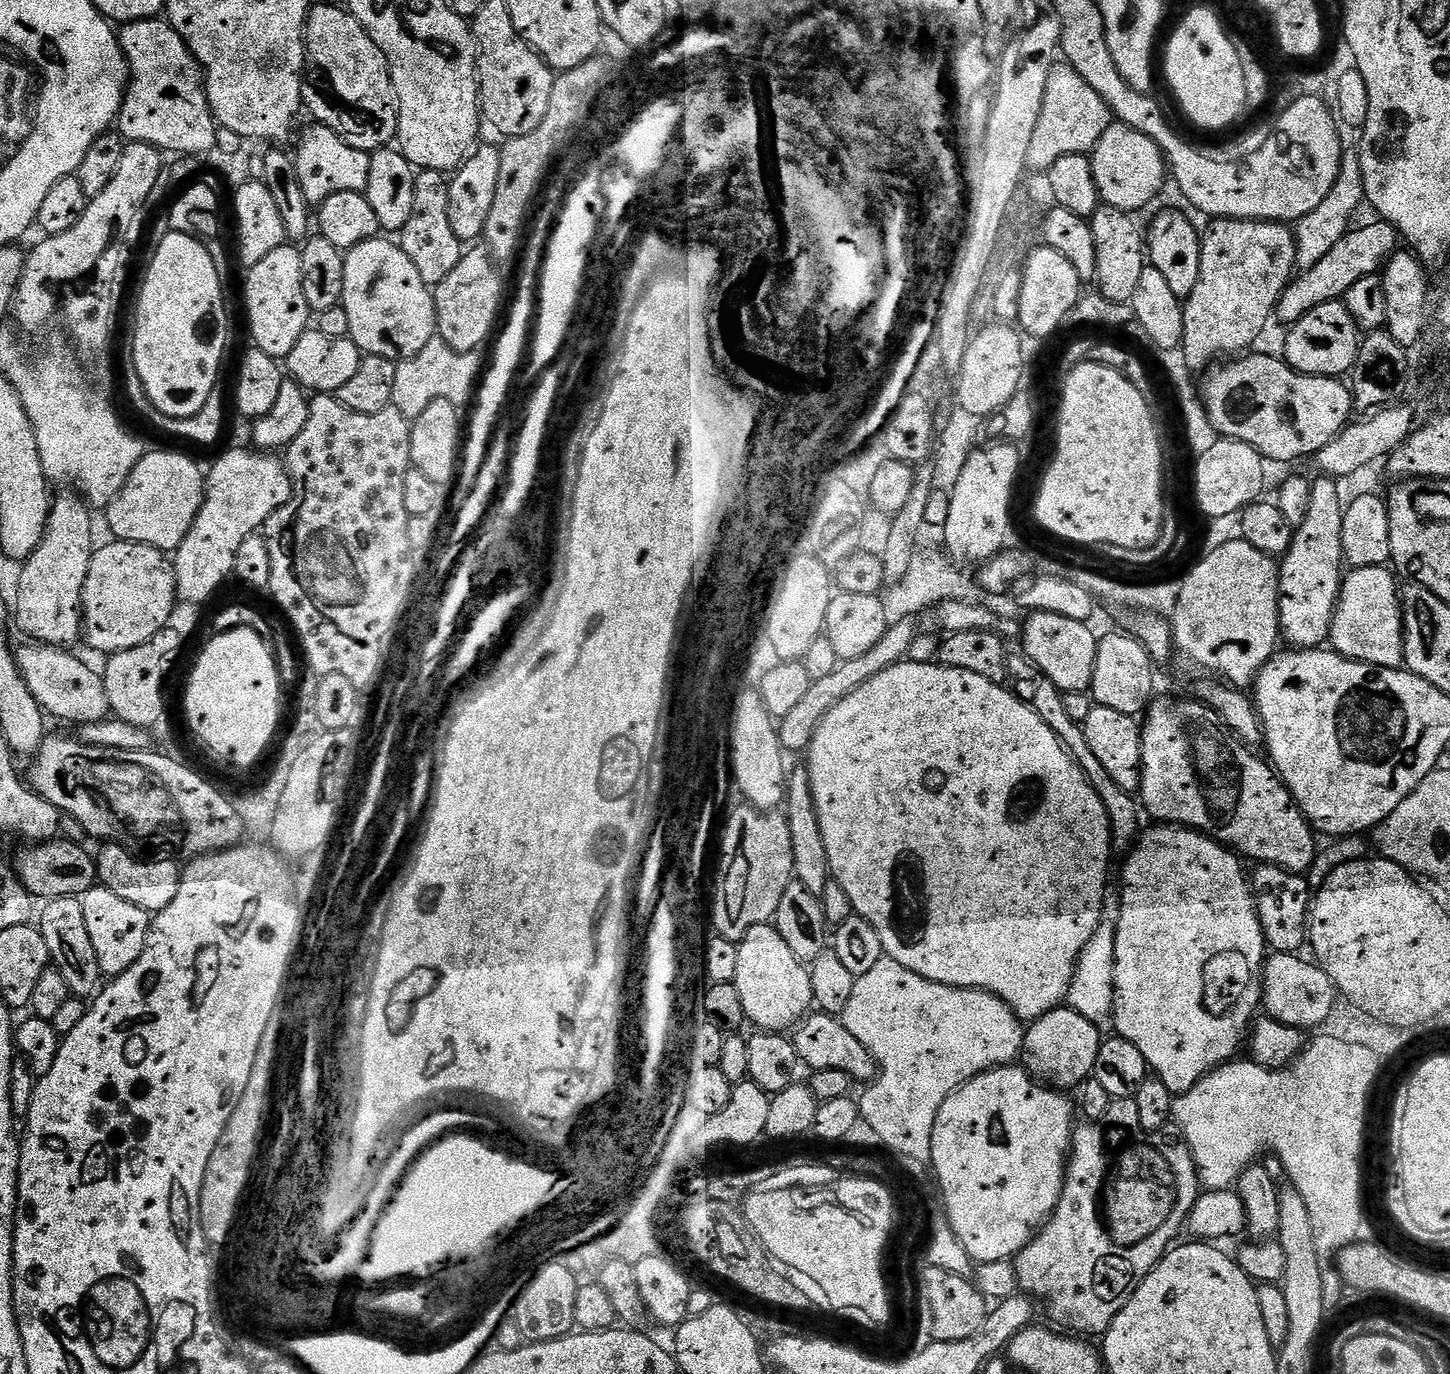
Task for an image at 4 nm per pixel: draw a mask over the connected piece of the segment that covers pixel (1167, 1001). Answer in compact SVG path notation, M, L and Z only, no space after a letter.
M1163 822L1157 823L1156 828L1145 827L1139 833L1138 839L1135 841L1134 847L1127 853L1128 861L1124 864L1124 873L1120 876L1120 917L1114 920L1114 927L1116 929L1116 937L1114 938L1114 994L1116 995L1115 1007L1132 1008L1132 1032L1130 1032L1130 1039L1134 1042L1134 1046L1138 1046L1138 1050L1142 1050L1142 1058L1146 1058L1149 1069L1155 1075L1159 1076L1160 1081L1166 1086L1166 1090L1170 1090L1174 1094L1183 1094L1200 1081L1207 1072L1211 1072L1220 1064L1227 1064L1229 1060L1237 1059L1236 1052L1245 1047L1246 1041L1250 1035L1250 1029L1253 1027L1254 1021L1261 1011L1262 1001L1264 999L1264 962L1266 959L1266 941L1264 939L1264 931L1260 925L1258 918L1258 910L1256 909L1256 897L1252 895L1252 885L1250 883L1249 873L1244 873L1244 868L1241 857L1235 851L1229 850L1224 845L1219 844L1211 836L1206 836L1202 832L1196 832L1193 828L1182 828L1178 824L1165 824Z

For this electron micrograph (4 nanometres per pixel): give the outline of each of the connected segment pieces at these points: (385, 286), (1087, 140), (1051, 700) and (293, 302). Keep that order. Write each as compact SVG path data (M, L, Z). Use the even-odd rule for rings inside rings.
M388 238L367 240L351 249L344 258L344 299L342 306L346 310L346 318L350 318L348 335L360 348L361 353L369 356L381 356L397 362L409 360L438 335L436 327L436 297L433 289L422 282L422 274L414 270L414 262L406 258L399 243L392 244Z
M1066 62L1056 63L1046 81L1046 98L1042 98L1042 114L1038 114L1034 138L1030 138L1028 168L1044 174L1058 158L1091 153L1113 120L1112 111L1102 98L1098 98L1098 93L1086 86L1086 82L1082 82L1080 75Z
M1023 654L1009 655L1006 684L1023 704L1028 704L1035 710L1038 718L1042 718L1042 722L1046 722L1046 726L1050 726L1050 730L1054 730L1054 734L1062 742L1062 746L1072 755L1072 761L1083 770L1086 778L1094 786L1094 790L1102 798L1102 802L1106 806L1106 814L1110 818L1113 845L1117 849L1131 849L1142 828L1141 813L1138 811L1137 801L1134 799L1133 793L1122 790L1118 786L1118 782L1114 782L1114 778L1110 778L1110 774L1106 774L1102 762L1098 762L1098 757L1092 753L1086 742L1084 726L1074 722L1074 718L1070 718L1070 714L1066 714L1064 693L1058 686L1054 686L1054 682L1050 682L1050 678L1046 678L1046 674L1042 670L1038 670L1038 666L1034 666L1034 662L1030 662L1028 656Z
M285 246L273 250L252 268L247 269L244 304L248 307L248 328L257 349L267 356L286 358L302 334L309 331L310 313L302 290L302 258L300 248Z

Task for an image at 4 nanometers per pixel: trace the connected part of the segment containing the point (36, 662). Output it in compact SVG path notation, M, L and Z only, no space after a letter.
M28 642L25 645L25 648L15 649L16 665L20 668L26 686L30 686L30 694L34 694L38 706L51 719L53 716L56 720L69 720L73 726L79 726L98 722L109 715L104 677L97 669L95 672L90 665L71 656L71 651L62 648L39 642Z

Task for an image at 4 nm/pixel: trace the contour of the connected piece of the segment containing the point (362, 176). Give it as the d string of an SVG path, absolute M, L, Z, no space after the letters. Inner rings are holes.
M313 123L304 133L301 131L300 145L294 151L298 182L306 202L318 206L330 194L343 192L362 192L370 182L370 155L362 150L354 150L334 130L325 128L323 124Z

